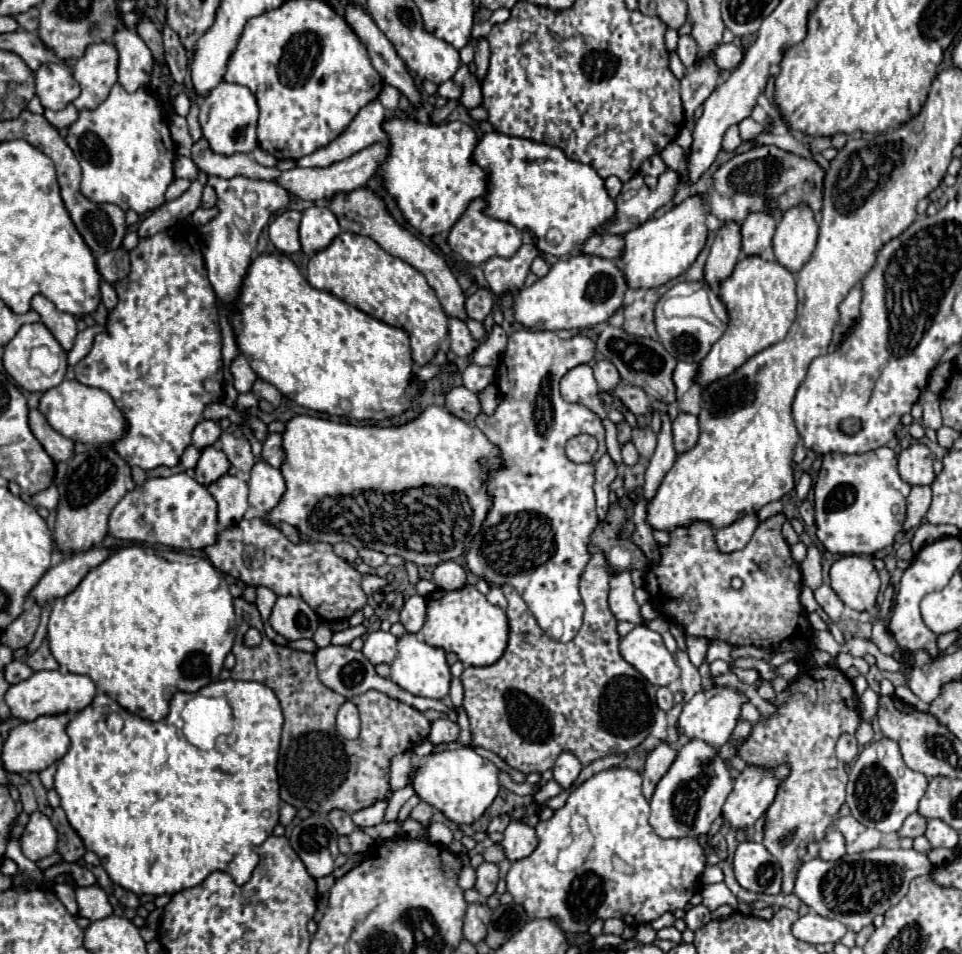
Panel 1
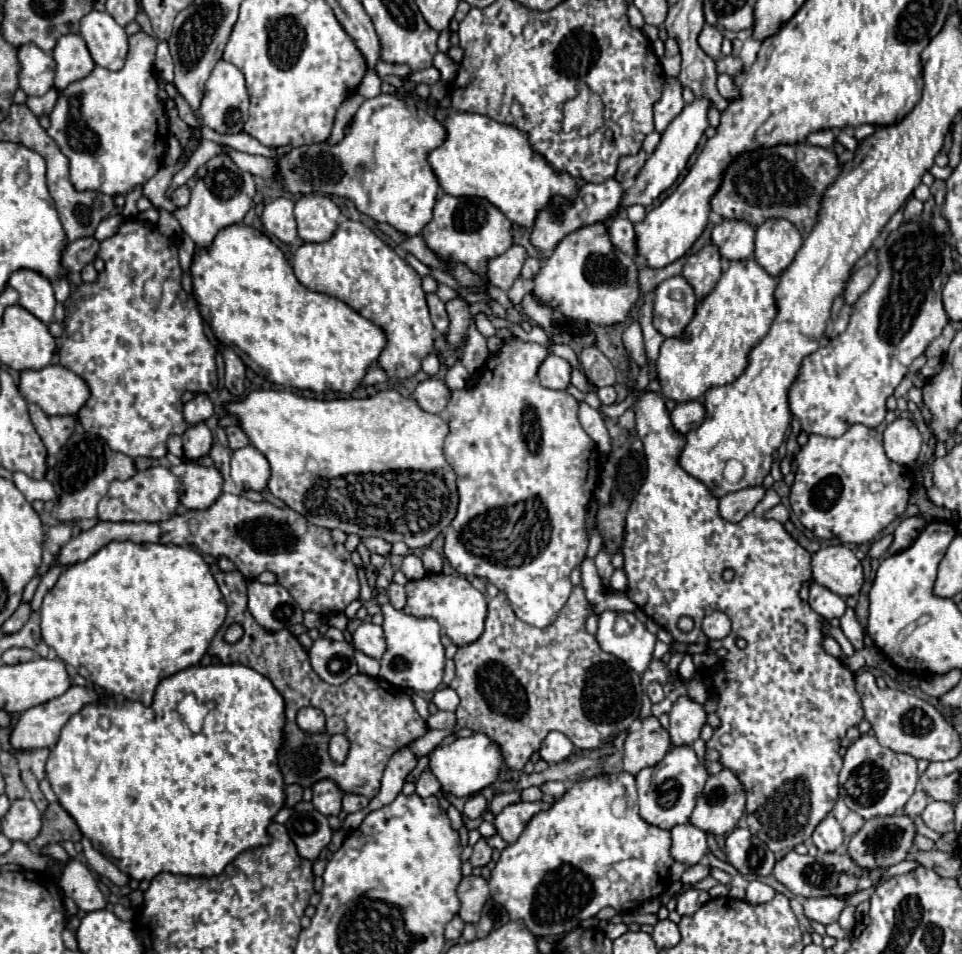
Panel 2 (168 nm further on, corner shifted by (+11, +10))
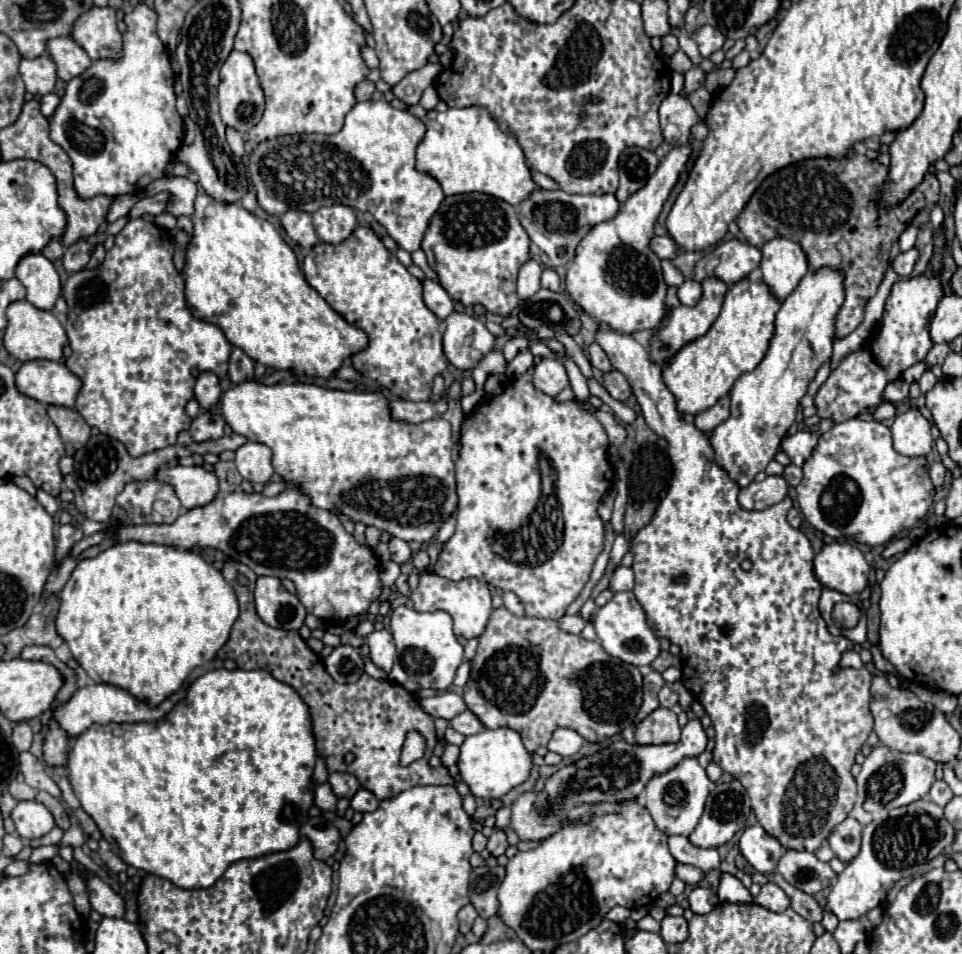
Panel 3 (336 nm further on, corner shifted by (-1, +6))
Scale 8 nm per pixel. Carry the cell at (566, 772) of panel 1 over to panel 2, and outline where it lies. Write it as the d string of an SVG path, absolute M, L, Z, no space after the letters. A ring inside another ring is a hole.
M550 732L540 748L540 756L548 764L558 764L566 760L572 752L574 752L574 746L562 732Z

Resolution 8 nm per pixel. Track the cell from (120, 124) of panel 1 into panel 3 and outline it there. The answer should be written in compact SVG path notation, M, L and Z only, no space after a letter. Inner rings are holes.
M138 4L124 16L126 32L120 58L102 58L86 68L80 76L66 82L64 96L56 112L48 118L50 140L64 148L72 162L74 190L82 200L102 196L140 194L150 182L164 176L168 162L176 156L184 138L184 122L176 112L174 72L170 66L170 52L156 34L158 14L146 4Z

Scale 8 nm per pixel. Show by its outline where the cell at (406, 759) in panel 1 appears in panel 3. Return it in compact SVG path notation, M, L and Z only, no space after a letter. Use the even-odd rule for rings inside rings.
M360 788L350 800L350 806L358 812L374 812L378 808L378 804L380 804L380 800L370 790L364 790L364 788Z

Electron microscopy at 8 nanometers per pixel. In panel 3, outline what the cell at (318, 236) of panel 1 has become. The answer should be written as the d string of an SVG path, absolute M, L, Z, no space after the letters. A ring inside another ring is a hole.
M332 204L312 214L316 234L326 244L344 242L356 228L356 212L344 204Z

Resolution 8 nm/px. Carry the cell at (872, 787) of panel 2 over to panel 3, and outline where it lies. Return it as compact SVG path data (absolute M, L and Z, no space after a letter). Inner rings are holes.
M876 746L870 752L870 756L864 760L862 770L856 778L858 798L864 806L864 810L868 810L868 812L906 806L910 802L926 798L926 794L934 782L934 772L936 772L936 762L930 758L924 758L922 754L892 752L886 746Z

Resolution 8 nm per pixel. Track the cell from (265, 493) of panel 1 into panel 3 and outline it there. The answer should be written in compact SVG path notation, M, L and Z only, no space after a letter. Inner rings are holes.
M246 442L236 450L234 464L240 476L248 482L266 484L274 470L272 470L272 450L262 442Z

